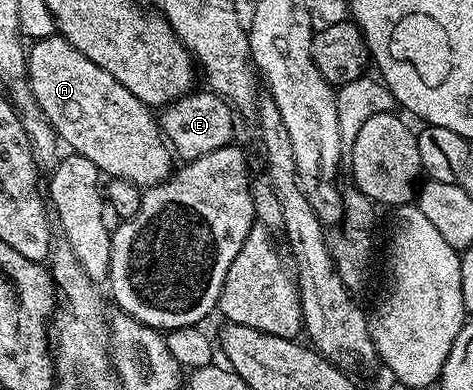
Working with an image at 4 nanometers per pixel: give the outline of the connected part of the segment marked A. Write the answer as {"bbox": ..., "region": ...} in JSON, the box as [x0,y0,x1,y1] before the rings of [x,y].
{"bbox":[28,35,176,187],"region":[[[61,35],[35,40],[29,46],[28,76],[32,95],[36,95],[36,103],[58,134],[61,144],[70,145],[66,147],[84,155],[84,159],[92,159],[99,174],[119,181],[131,181],[139,187],[149,187],[167,181],[174,172],[176,161],[165,136],[160,132],[160,121],[155,110],[136,99],[124,83],[116,83],[104,67],[96,67],[88,55],[80,55],[80,51],[76,51],[76,47],[72,47],[72,43],[65,41]]]}

